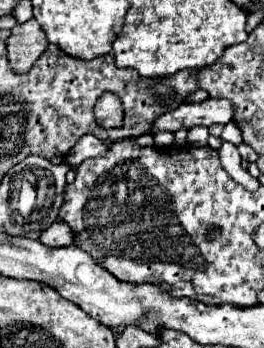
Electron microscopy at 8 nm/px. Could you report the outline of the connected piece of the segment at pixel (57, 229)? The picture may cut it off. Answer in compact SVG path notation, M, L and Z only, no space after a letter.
M55 221L49 229L41 233L39 241L49 247L69 247L73 245L73 231L65 221Z

